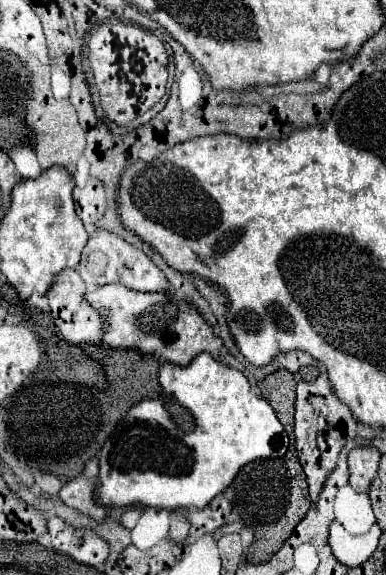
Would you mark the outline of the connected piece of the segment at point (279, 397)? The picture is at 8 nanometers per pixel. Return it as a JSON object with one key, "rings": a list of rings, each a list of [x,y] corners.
{"rings":[[[277,371],[267,375],[259,383],[261,397],[275,409],[279,421],[293,429],[293,413],[295,413],[295,377],[289,371]]]}

